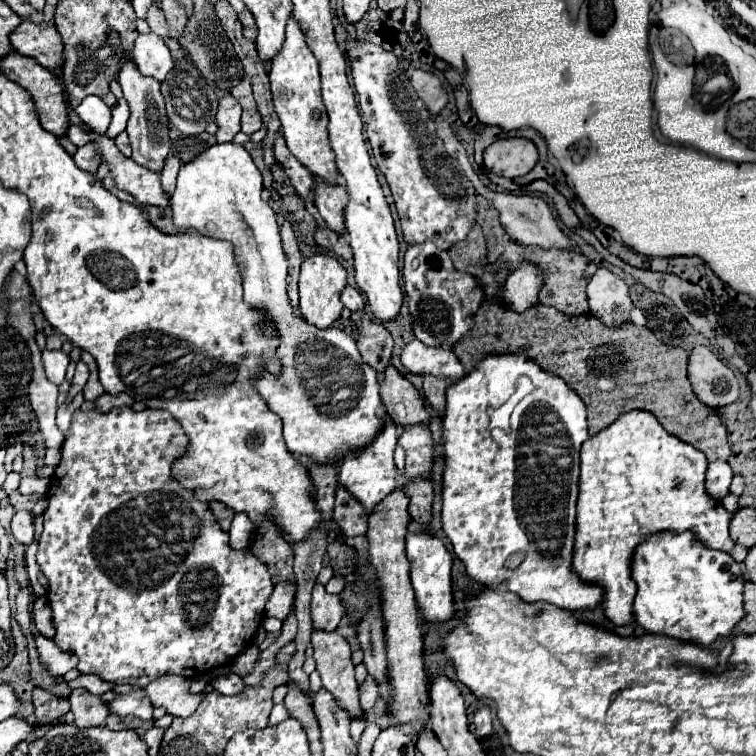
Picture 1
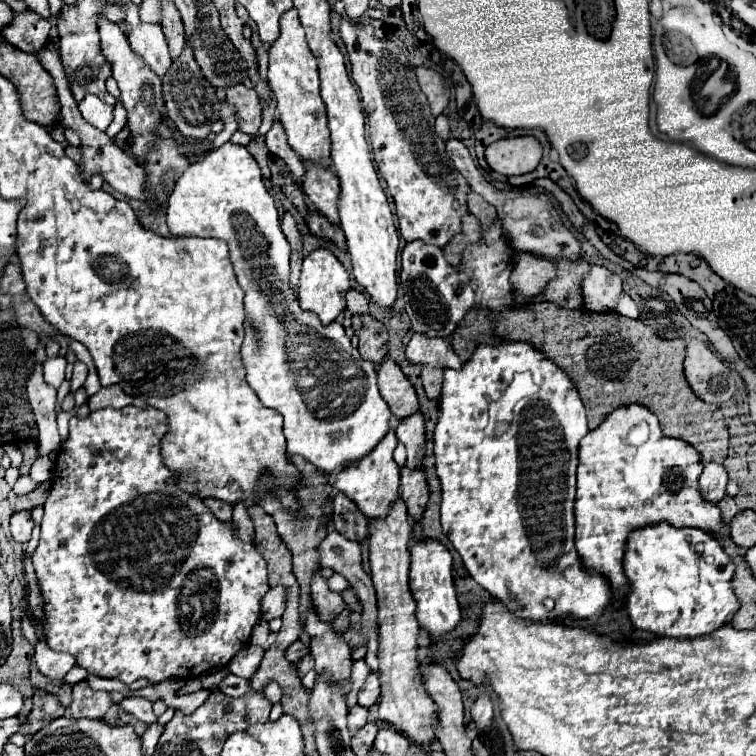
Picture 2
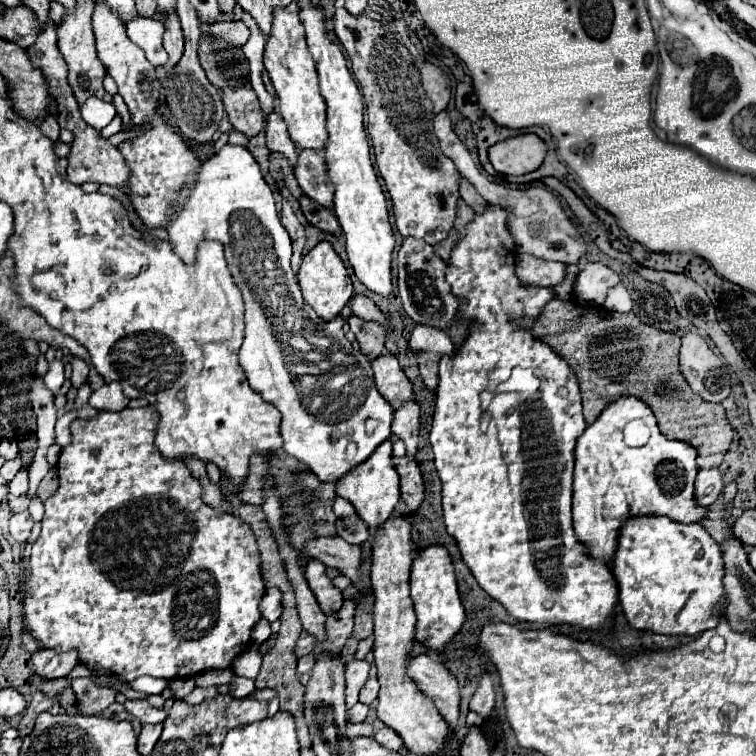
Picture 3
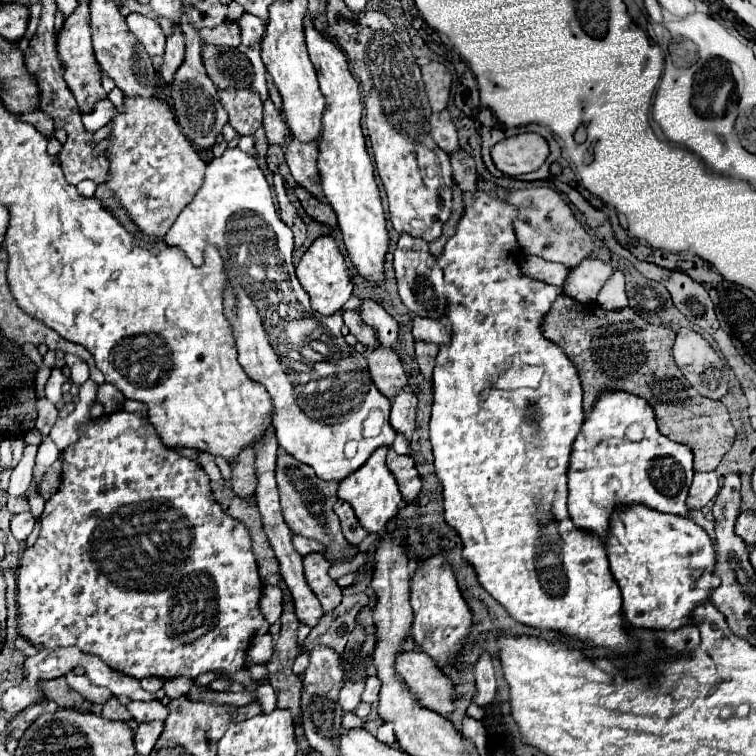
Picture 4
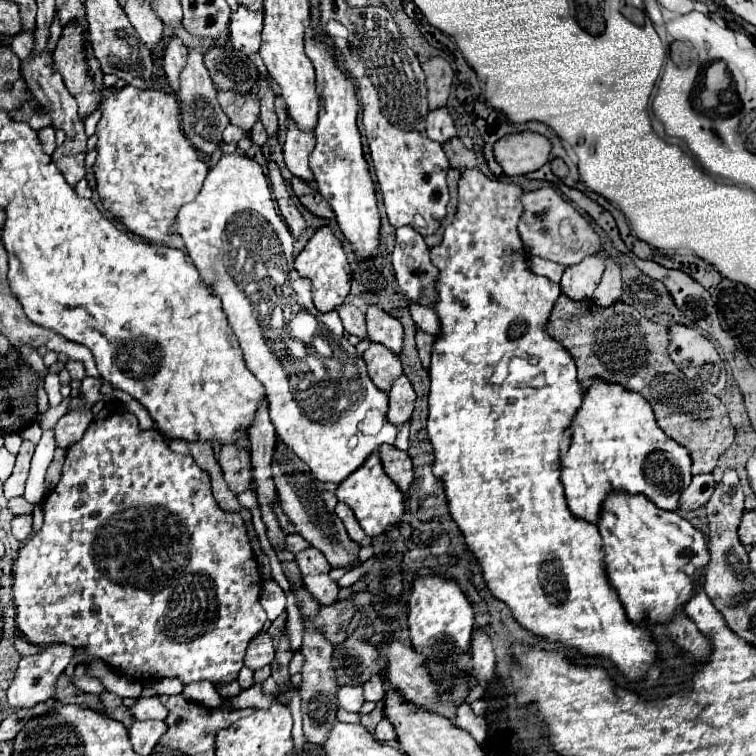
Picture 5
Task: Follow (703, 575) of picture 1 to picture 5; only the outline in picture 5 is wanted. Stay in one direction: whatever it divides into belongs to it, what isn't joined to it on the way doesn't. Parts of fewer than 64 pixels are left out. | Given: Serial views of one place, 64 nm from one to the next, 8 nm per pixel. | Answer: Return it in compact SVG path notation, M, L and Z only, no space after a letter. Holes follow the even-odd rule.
M614 492L606 498L598 530L604 540L608 580L618 592L628 620L634 624L644 620L648 624L674 620L676 610L686 606L696 592L694 582L698 578L688 578L686 566L698 568L698 574L702 576L702 570L710 560L706 536L680 514L658 510L646 496L622 492Z

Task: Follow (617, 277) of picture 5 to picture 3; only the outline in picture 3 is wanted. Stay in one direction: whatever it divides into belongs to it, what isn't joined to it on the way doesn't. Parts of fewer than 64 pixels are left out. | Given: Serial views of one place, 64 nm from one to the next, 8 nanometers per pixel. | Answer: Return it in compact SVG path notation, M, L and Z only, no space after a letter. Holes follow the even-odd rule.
M618 284L618 286L614 286L614 290L610 290L604 308L616 310L616 312L630 312L634 308L634 302L632 302L630 294L626 292L624 284Z

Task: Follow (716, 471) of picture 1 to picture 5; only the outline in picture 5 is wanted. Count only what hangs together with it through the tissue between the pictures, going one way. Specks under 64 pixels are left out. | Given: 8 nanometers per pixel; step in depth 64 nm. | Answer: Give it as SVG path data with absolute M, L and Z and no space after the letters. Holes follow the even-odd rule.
M696 474L690 482L690 486L682 492L682 502L680 502L680 510L696 510L700 506L704 506L712 492L714 492L714 476L712 474Z

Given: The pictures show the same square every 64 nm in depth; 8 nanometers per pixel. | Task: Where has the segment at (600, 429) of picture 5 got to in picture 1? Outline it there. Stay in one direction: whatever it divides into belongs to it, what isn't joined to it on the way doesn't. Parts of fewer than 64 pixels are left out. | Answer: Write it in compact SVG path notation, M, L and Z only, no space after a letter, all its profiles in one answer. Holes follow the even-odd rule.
M632 410L618 418L610 428L602 430L594 438L582 444L582 464L580 464L580 494L578 494L578 514L576 514L576 538L574 538L574 560L572 572L588 584L596 584L604 590L602 608L606 618L614 626L626 626L634 622L632 602L636 596L636 584L632 580L632 556L638 544L658 532L680 534L690 530L704 546L712 550L730 552L734 542L730 540L728 528L732 514L726 512L718 500L712 500L704 488L704 476L708 460L694 446L682 442L662 428L662 424L650 412Z

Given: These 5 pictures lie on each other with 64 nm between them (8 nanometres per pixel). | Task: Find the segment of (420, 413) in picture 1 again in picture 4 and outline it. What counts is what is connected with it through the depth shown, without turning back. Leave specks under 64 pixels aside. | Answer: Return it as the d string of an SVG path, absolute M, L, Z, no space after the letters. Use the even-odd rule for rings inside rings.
M380 346L378 350L372 350L368 356L368 372L376 388L390 400L394 400L394 394L408 386L402 362L392 348Z

